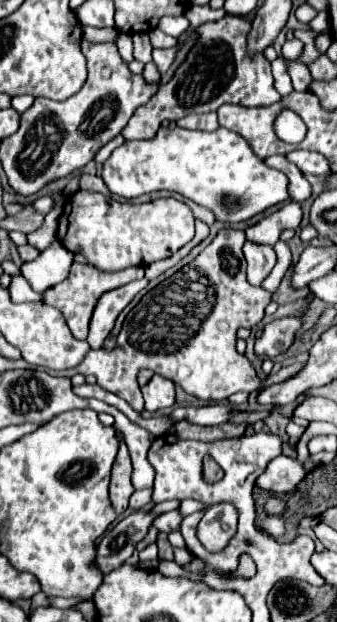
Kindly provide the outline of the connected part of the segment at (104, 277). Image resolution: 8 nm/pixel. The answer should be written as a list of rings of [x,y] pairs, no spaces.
[[[74,262],[68,278],[44,292],[44,302],[50,304],[50,306],[54,306],[54,308],[58,308],[64,314],[64,318],[68,322],[68,328],[72,330],[72,334],[78,340],[86,340],[90,316],[92,316],[92,310],[94,310],[98,298],[104,292],[108,292],[112,288],[118,288],[118,286],[124,286],[124,284],[128,284],[132,280],[138,280],[138,278],[144,278],[144,268],[142,266],[130,266],[130,268],[124,268],[120,272],[100,272],[98,268],[82,266],[82,264]]]

